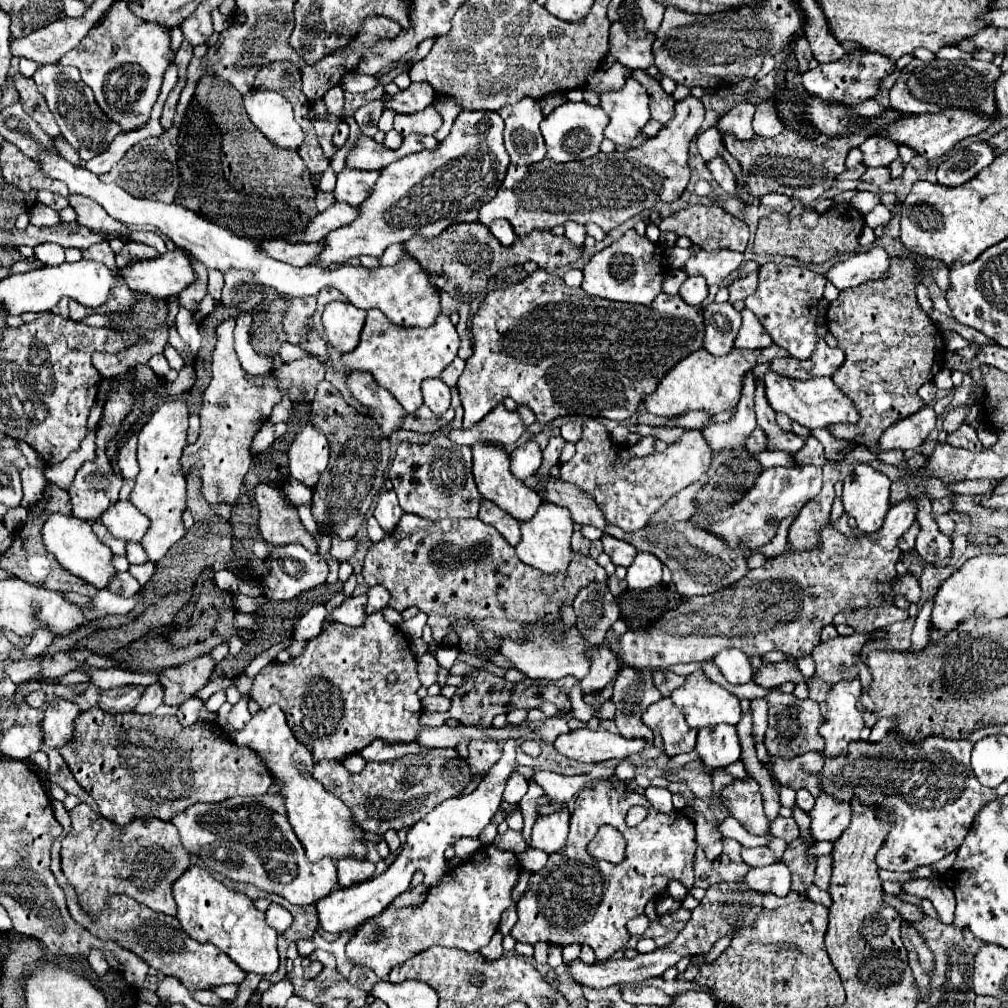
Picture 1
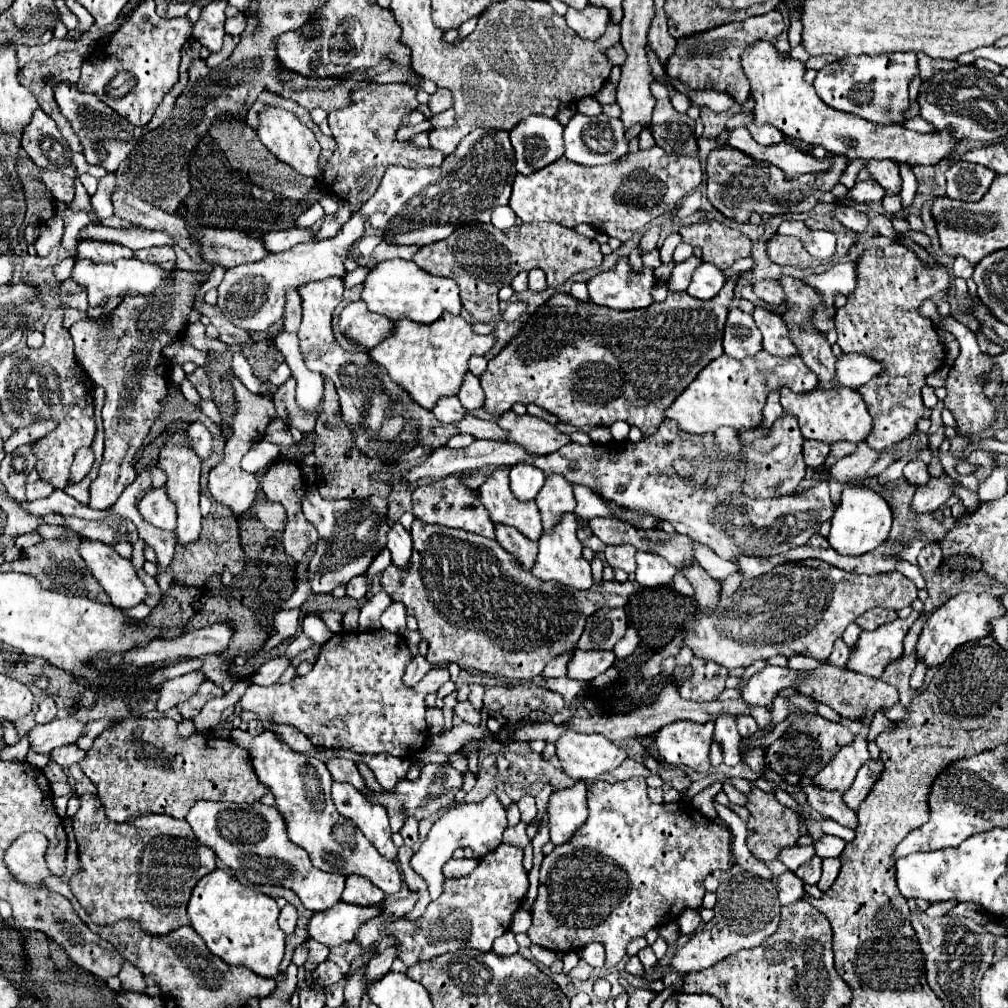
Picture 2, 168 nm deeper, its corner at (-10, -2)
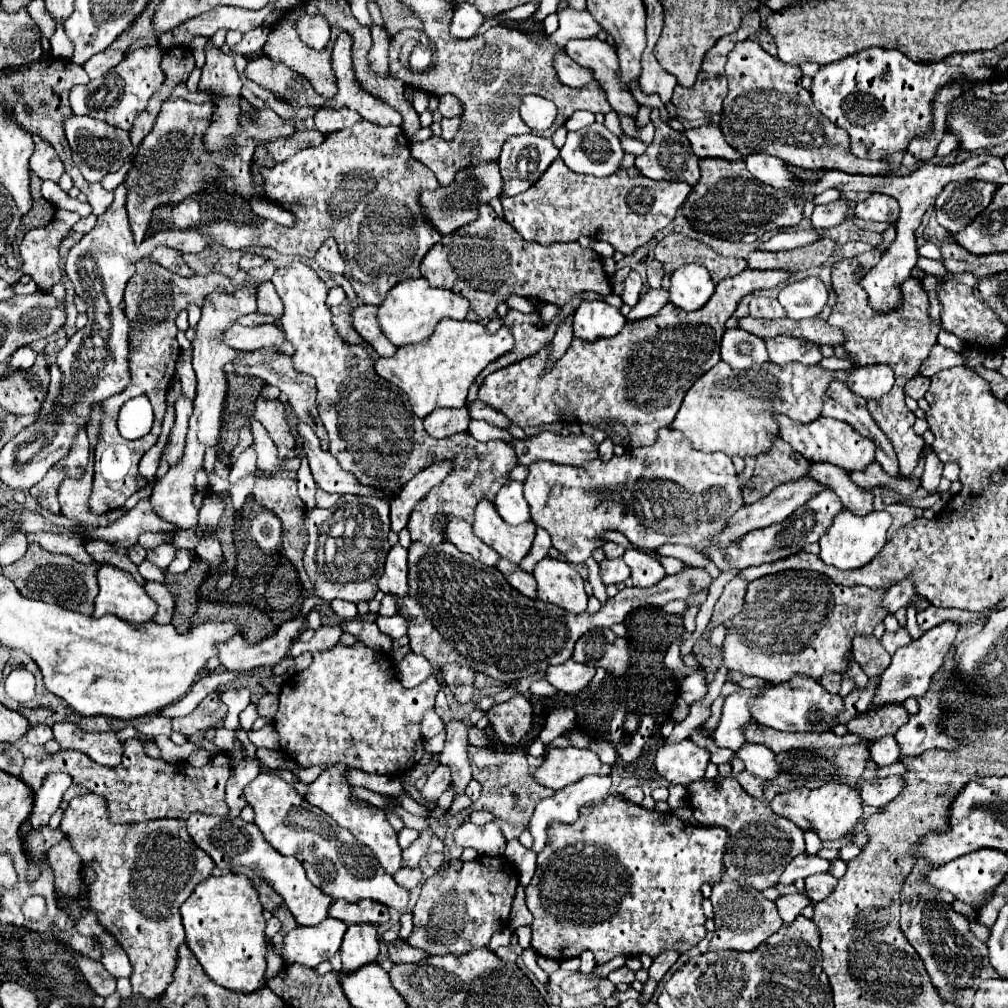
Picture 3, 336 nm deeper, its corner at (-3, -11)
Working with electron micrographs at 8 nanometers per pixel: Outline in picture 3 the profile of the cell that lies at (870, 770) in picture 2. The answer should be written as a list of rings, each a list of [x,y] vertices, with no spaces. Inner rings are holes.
[[[886,777],[886,779],[866,779],[860,787],[862,805],[884,807],[892,801],[904,787],[902,777]]]

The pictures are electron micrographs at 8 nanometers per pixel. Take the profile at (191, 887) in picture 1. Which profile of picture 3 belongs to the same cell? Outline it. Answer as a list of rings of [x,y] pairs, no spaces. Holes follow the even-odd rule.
[[[238,873],[204,879],[180,907],[186,945],[218,985],[244,993],[256,991],[264,985],[268,937],[264,933],[266,919],[262,917],[262,911],[256,889],[246,875]]]

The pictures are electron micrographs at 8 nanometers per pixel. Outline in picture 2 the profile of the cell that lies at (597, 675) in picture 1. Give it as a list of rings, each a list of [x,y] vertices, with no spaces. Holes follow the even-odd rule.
[[[575,650],[571,662],[567,664],[567,676],[573,680],[593,680],[595,676],[603,674],[615,662],[613,652],[581,652]]]

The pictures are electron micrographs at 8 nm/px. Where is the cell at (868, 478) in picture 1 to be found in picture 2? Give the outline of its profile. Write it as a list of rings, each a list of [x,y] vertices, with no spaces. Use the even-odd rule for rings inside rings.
[[[845,486],[841,504],[837,506],[837,512],[831,518],[831,530],[829,530],[829,544],[843,556],[861,556],[869,552],[871,548],[877,548],[883,540],[887,540],[889,530],[893,524],[893,514],[887,504],[887,500],[869,488],[863,486]]]

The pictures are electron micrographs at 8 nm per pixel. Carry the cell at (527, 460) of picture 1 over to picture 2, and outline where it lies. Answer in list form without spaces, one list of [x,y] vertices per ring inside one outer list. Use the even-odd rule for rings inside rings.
[[[517,464],[517,466],[513,466],[509,476],[511,476],[511,492],[521,502],[535,500],[537,492],[545,484],[543,472],[539,472],[539,468],[531,468],[529,464]]]

